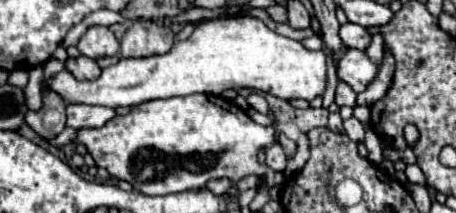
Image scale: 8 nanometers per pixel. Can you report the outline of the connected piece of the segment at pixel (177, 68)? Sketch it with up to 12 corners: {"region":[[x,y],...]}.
{"region":[[255,17],[201,21],[165,55],[43,79],[65,105],[325,91],[325,53]]}

